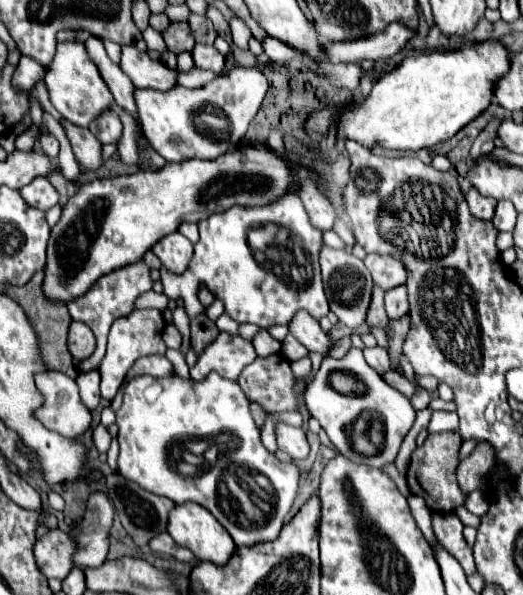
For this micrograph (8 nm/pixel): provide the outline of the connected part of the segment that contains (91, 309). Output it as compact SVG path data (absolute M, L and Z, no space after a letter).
M139 261L139 263L133 263L133 265L127 265L127 267L121 267L121 269L117 269L117 271L107 273L107 275L101 277L83 297L79 297L79 299L75 299L75 301L71 301L71 303L67 305L71 317L73 317L75 321L81 321L81 323L89 325L91 331L95 333L95 337L97 337L97 349L95 349L95 353L93 353L89 359L85 359L85 361L81 361L81 363L77 365L79 371L91 371L91 369L97 369L97 367L99 367L99 363L101 363L101 359L103 359L103 355L105 355L107 333L109 333L111 323L113 323L117 317L129 315L129 313L135 309L135 301L137 301L143 293L147 293L147 291L151 289L151 285L153 285L153 281L151 281L151 277L149 277L149 267L147 267L143 261Z

